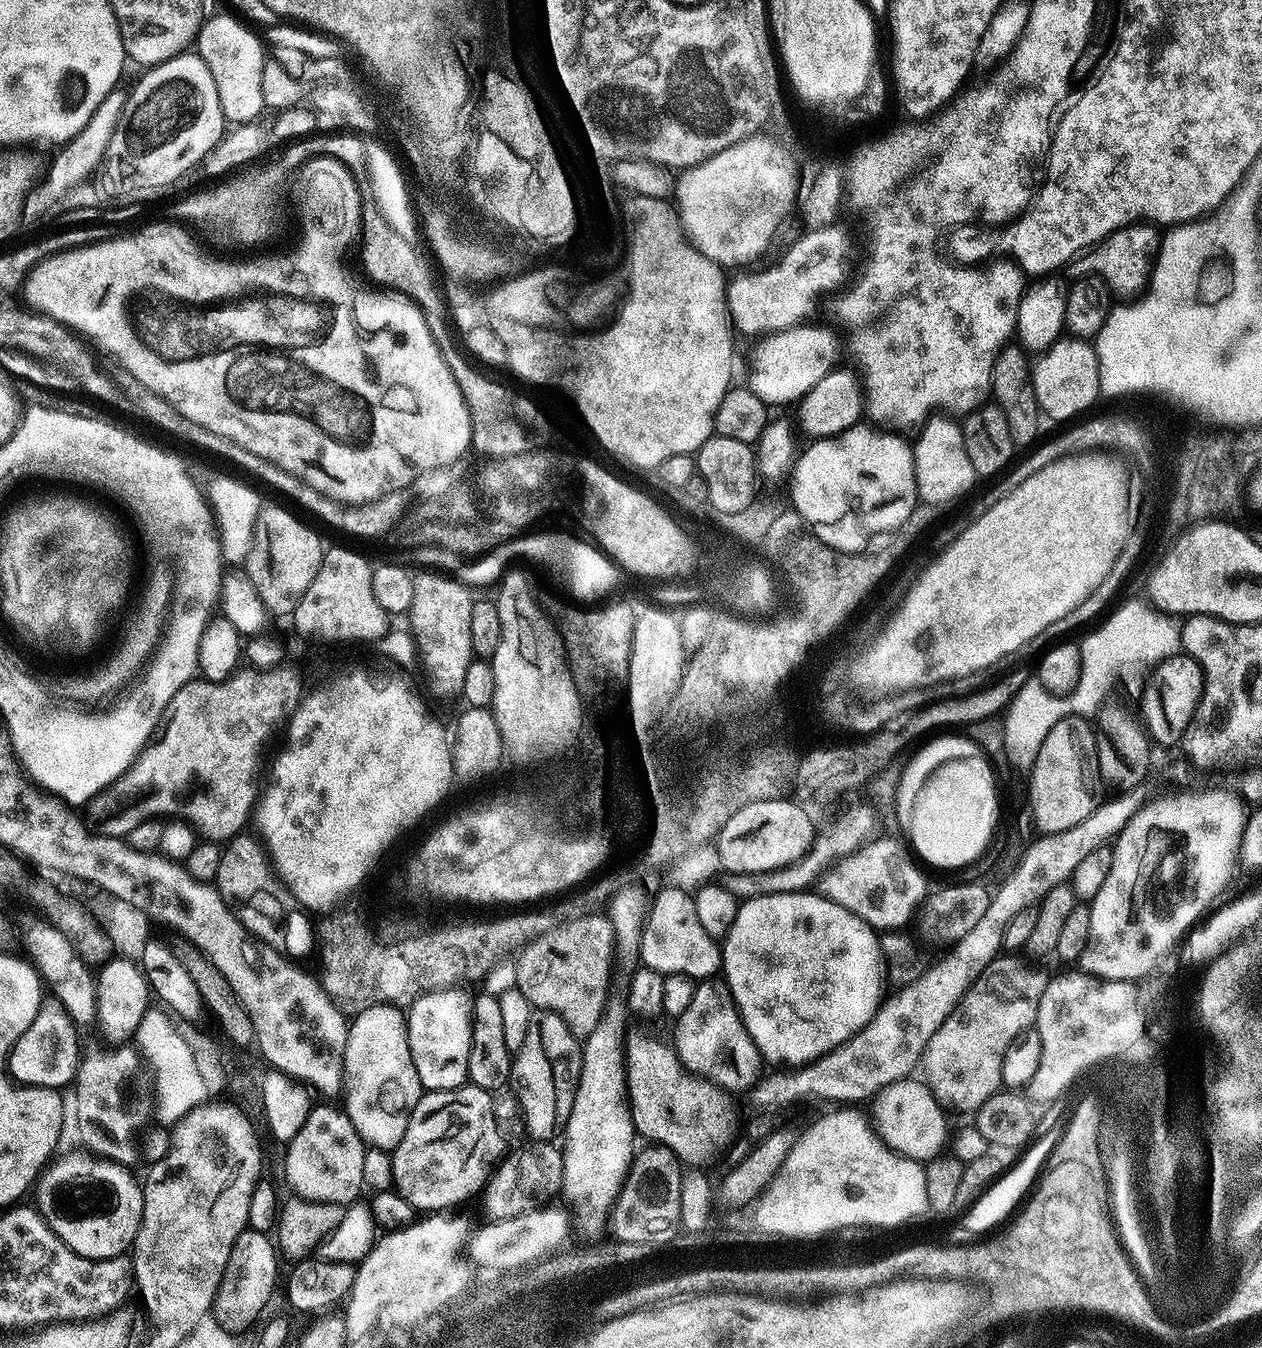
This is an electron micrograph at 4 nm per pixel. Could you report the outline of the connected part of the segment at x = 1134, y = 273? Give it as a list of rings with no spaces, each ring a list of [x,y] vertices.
[[[1151,223],[1129,224],[1126,228],[1119,228],[1117,232],[1111,232],[1105,240],[1071,261],[1070,269],[1072,268],[1073,272],[1071,275],[1076,278],[1098,275],[1106,281],[1113,293],[1120,295],[1121,292],[1124,295],[1121,297],[1131,297],[1147,285],[1148,278],[1152,275],[1156,254],[1160,251],[1161,239],[1161,233]]]

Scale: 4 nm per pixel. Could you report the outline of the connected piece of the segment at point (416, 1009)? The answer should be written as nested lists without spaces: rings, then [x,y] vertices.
[[[449,986],[439,992],[426,992],[413,1001],[407,1009],[410,1054],[414,1058],[414,1070],[418,1070],[421,1089],[448,1091],[451,1088],[462,1087],[468,1080],[468,1054],[470,1052],[470,1034],[472,1033],[470,996],[458,991],[460,990],[457,987]]]

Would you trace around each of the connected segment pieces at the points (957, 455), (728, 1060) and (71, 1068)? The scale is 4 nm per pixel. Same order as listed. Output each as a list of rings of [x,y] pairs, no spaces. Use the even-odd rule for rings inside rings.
[[[936,414],[924,421],[919,429],[920,437],[914,440],[916,458],[916,490],[921,501],[926,503],[946,502],[952,504],[964,496],[978,480],[970,454],[966,454],[964,430],[948,414]]]
[[[709,978],[699,981],[689,1009],[686,1010],[686,1014],[675,1017],[674,1024],[676,1024],[675,1050],[684,1065],[697,1076],[704,1076],[710,1083],[732,1094],[751,1089],[752,1085],[761,1079],[762,1057],[754,1046],[742,1022],[740,1011],[736,1009],[728,985],[723,979]]]
[[[55,998],[45,999],[38,1014],[34,1014],[34,1022],[26,1026],[26,1034],[22,1034],[22,1038],[12,1044],[12,1051],[8,1053],[8,1070],[13,1081],[21,1086],[57,1090],[71,1085],[82,1055],[76,1032],[77,1025],[73,1024],[62,1002]]]

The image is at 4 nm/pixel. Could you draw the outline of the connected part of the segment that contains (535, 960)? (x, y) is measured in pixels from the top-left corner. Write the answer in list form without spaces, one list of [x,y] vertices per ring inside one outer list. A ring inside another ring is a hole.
[[[599,914],[570,922],[569,925],[563,924],[525,945],[515,957],[515,987],[532,1003],[533,1009],[545,1008],[558,1014],[577,1038],[586,1038],[594,1026],[598,1026],[610,1001],[608,987],[612,984],[612,955],[616,952],[616,944],[618,945],[616,928],[607,915]]]

